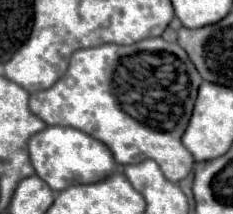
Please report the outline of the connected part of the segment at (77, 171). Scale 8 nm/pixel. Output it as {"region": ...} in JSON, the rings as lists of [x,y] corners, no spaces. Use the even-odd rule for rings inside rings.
{"region":[[[45,127],[43,131],[35,133],[29,143],[29,157],[31,165],[53,191],[61,191],[65,187],[77,185],[77,183],[95,183],[105,179],[107,175],[115,173],[117,163],[111,155],[111,151],[97,139],[89,137],[87,133],[73,129],[73,127]]]}

